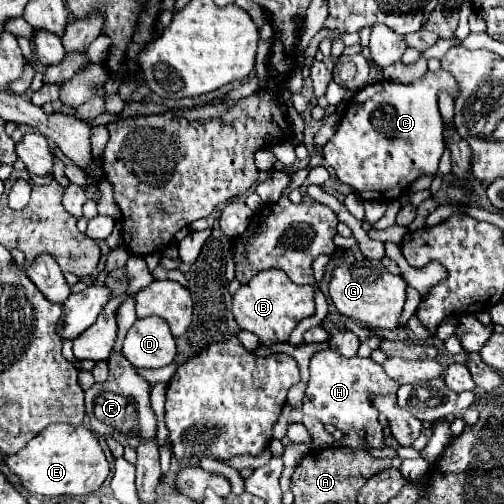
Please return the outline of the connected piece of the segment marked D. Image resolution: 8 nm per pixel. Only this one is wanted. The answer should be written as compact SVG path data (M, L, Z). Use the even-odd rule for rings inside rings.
M156 315L136 319L126 333L122 355L136 367L158 369L170 365L176 357L176 343L168 323Z

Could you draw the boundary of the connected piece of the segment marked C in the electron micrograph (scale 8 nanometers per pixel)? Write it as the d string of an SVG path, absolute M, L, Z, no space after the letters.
M440 69L440 71L436 71L436 73L428 71L422 79L414 81L414 83L408 83L408 85L396 83L396 81L376 81L376 83L370 83L370 85L362 87L360 91L356 91L354 97L350 99L348 107L346 107L344 113L342 113L338 131L336 131L334 137L324 145L324 159L326 159L326 163L334 169L338 181L350 185L362 199L368 199L368 201L384 201L384 203L388 203L388 201L394 201L394 199L398 199L400 195L404 195L404 191L406 191L406 189L412 185L412 181L418 179L420 175L436 175L440 157L442 157L442 153L444 153L444 123L442 123L442 115L440 115L440 111L438 111L438 93L440 93L440 91L446 91L446 93L450 93L452 97L456 97L456 95L460 93L458 81L456 81L448 71L444 71L444 69Z

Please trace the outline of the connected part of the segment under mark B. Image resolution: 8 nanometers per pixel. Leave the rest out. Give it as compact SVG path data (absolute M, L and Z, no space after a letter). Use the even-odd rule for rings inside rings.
M278 269L260 271L248 283L240 285L240 289L234 293L232 313L242 329L260 337L262 345L284 343L288 341L290 333L302 319L314 315L314 291L316 289L318 285L302 287L302 285L290 283L284 271L278 271Z

